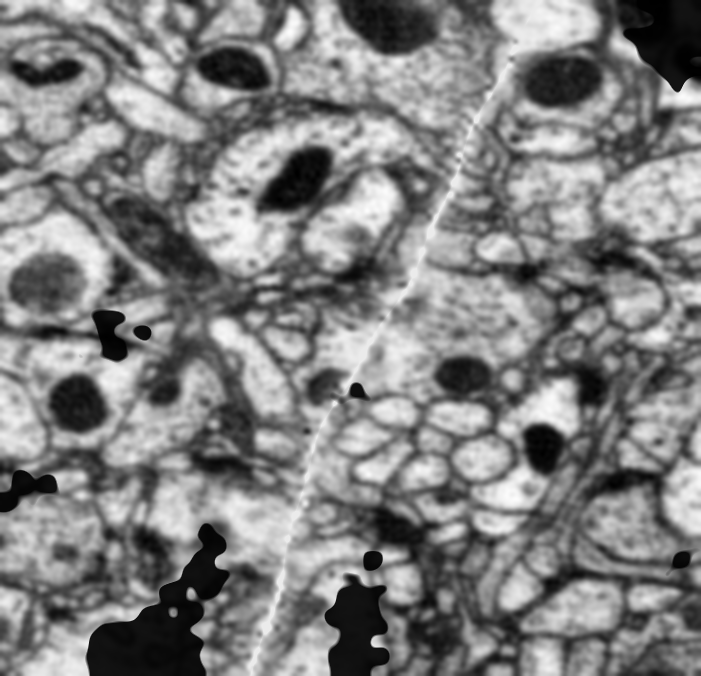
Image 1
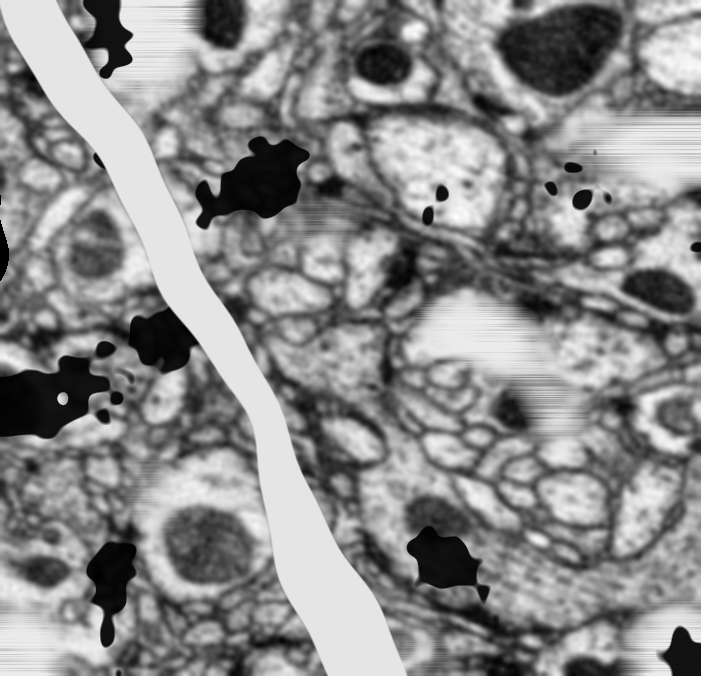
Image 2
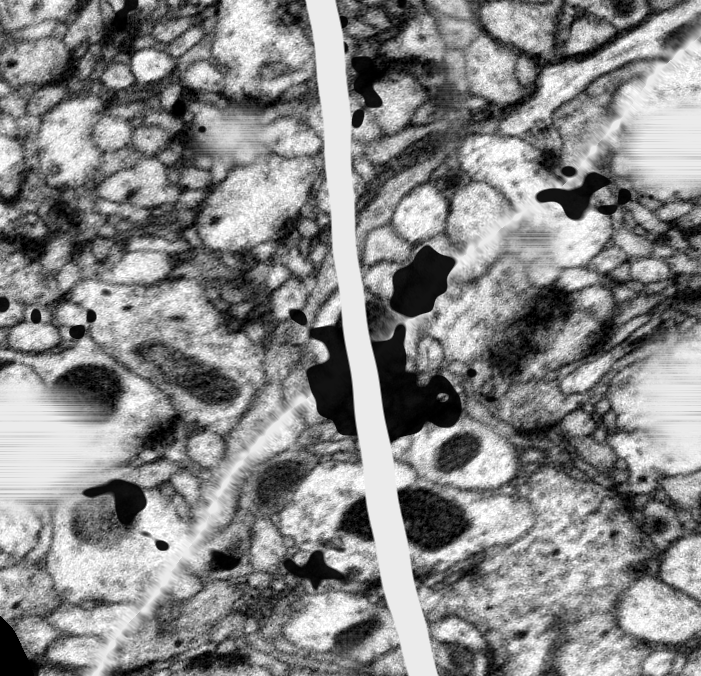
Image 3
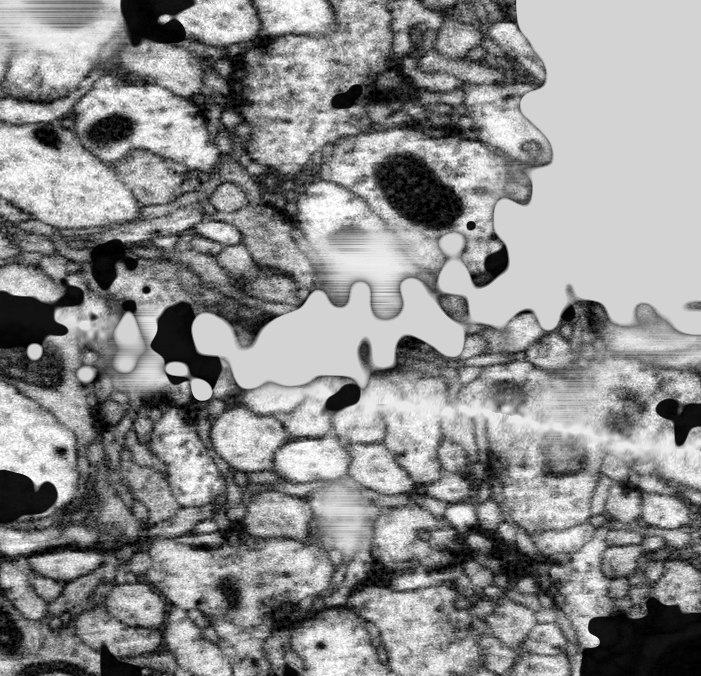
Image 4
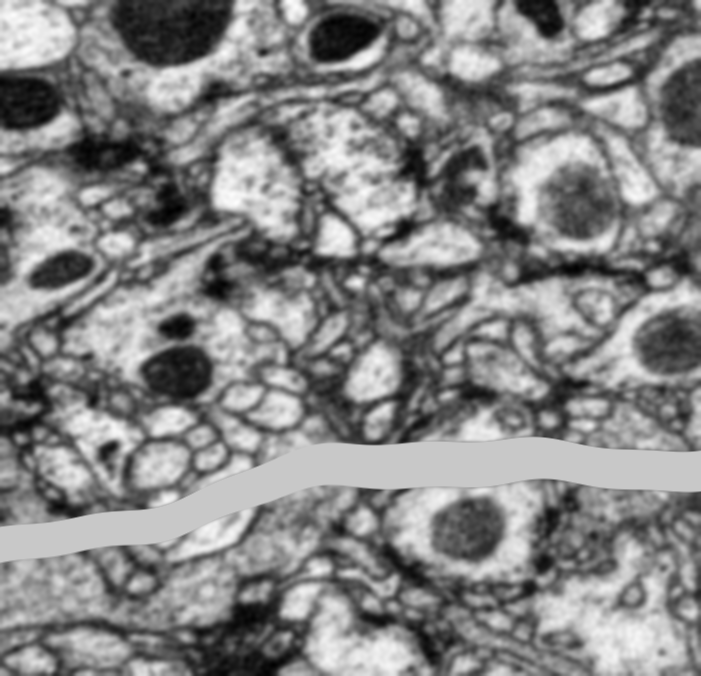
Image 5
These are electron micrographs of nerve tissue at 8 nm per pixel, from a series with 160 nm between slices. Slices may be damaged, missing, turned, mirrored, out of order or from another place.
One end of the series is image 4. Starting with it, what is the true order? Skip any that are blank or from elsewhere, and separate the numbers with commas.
4, 3, 1, 5, 2

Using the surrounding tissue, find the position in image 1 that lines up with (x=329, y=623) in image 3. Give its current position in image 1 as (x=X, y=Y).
(x=192, y=96)

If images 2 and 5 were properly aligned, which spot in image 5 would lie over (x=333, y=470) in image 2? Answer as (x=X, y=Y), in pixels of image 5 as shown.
(x=380, y=432)

